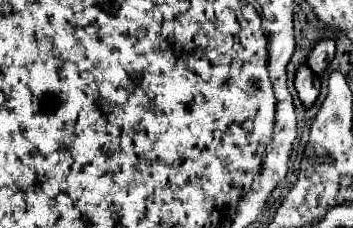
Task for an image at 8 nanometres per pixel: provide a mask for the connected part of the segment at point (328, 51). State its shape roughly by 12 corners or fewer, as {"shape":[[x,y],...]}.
{"shape":[[321,40],[311,50],[307,66],[321,76],[335,56],[335,42]]}

